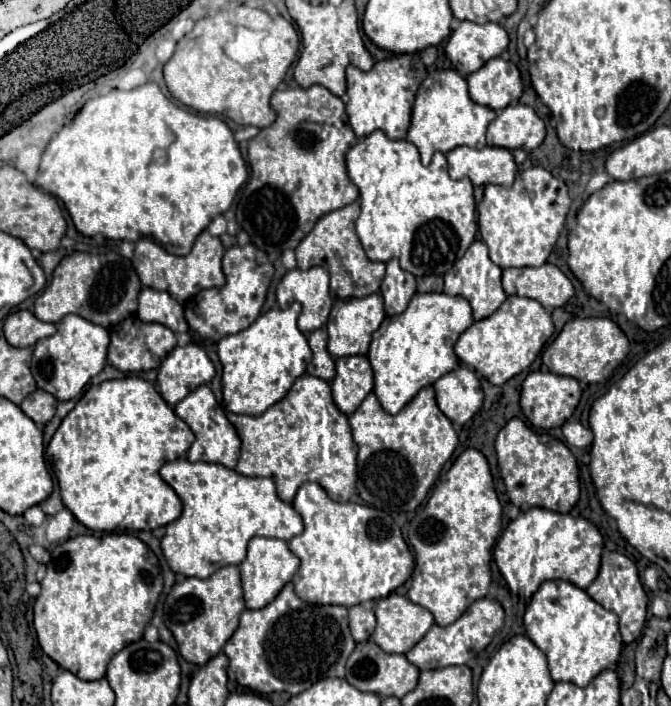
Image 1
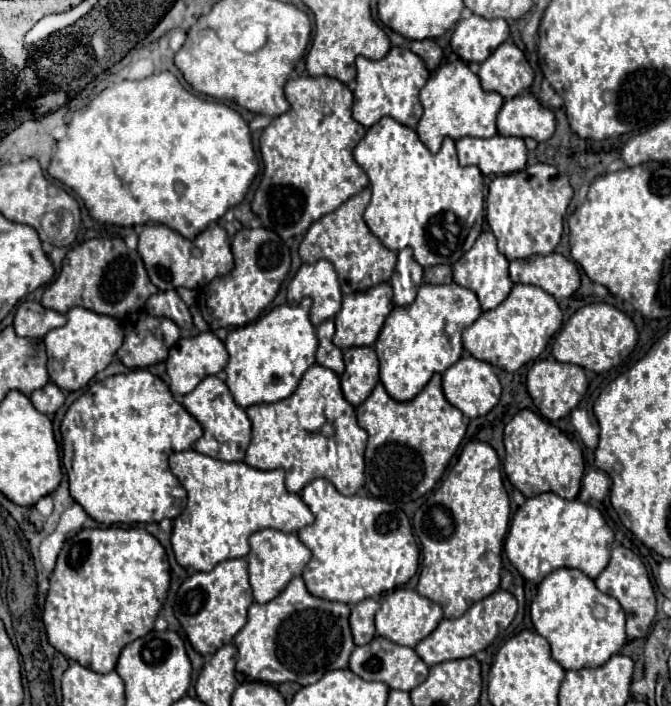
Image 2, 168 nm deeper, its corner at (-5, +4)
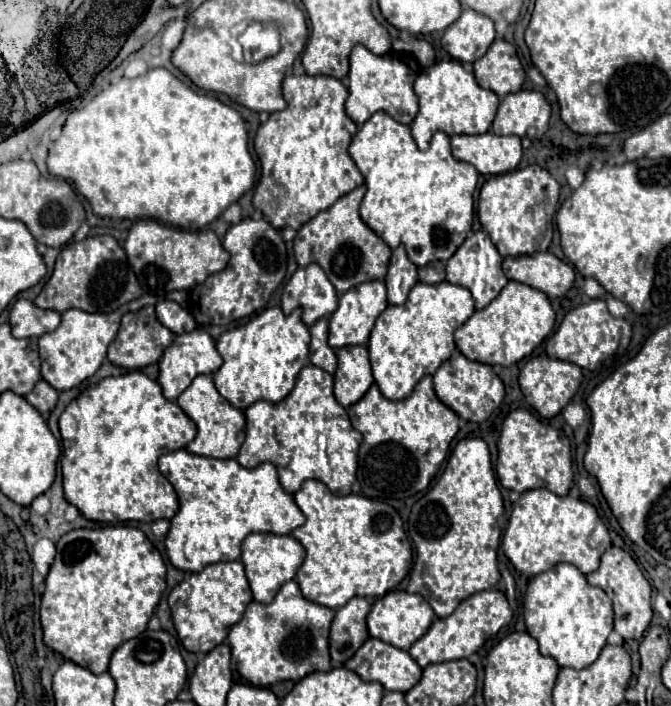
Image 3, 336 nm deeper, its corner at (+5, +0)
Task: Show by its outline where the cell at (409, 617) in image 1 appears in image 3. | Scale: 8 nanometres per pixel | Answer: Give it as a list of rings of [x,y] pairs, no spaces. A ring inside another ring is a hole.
[[[389,591],[387,595],[383,595],[381,599],[377,599],[367,615],[367,627],[369,627],[369,635],[377,637],[393,647],[399,649],[409,649],[419,637],[423,637],[427,633],[427,629],[431,627],[431,623],[435,621],[435,613],[429,607],[429,603],[425,601],[425,597],[421,595],[411,595],[407,591]]]

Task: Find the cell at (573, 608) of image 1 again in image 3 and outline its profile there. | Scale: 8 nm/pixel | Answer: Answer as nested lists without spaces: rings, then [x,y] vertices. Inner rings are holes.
[[[557,563],[529,581],[523,617],[527,631],[537,639],[541,653],[555,657],[559,667],[589,667],[599,657],[613,631],[611,599],[601,587],[589,585],[585,575],[571,563]]]

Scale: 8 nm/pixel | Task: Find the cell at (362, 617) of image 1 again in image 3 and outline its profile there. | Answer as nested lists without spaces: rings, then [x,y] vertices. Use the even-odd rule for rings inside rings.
[[[353,597],[347,605],[335,611],[329,629],[329,653],[333,663],[343,665],[369,639],[365,617],[371,605],[363,597]]]

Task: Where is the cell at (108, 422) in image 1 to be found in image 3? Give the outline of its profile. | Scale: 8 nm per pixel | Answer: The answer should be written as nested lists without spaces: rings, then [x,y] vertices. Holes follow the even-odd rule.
[[[129,371],[119,377],[105,377],[95,385],[89,385],[77,399],[73,399],[59,419],[61,443],[63,443],[63,489],[65,499],[75,505],[87,519],[99,523],[125,523],[125,521],[157,521],[171,519],[177,509],[177,493],[173,485],[159,473],[157,459],[163,453],[187,447],[197,433],[195,423],[185,411],[163,397],[161,385],[149,379],[141,371]]]

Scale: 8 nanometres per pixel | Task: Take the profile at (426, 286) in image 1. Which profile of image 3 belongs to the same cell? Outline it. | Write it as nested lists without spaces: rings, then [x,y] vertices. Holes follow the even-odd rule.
[[[435,261],[419,269],[419,281],[421,283],[441,283],[445,279],[445,263]]]

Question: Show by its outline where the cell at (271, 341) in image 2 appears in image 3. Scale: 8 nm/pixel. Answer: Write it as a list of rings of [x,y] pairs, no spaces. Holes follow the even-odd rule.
[[[267,307],[245,325],[225,331],[217,341],[223,365],[213,375],[217,391],[237,409],[247,409],[255,401],[277,403],[295,387],[297,373],[309,363],[309,327],[301,321],[301,311],[285,315],[279,307]]]

